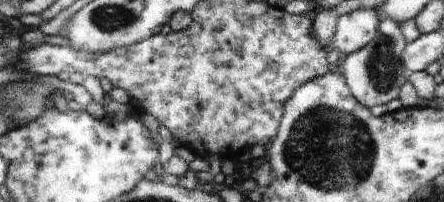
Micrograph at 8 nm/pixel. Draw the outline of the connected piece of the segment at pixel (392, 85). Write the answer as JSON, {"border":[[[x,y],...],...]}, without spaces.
{"border":[[[383,19],[378,33],[363,48],[340,61],[341,74],[357,102],[371,108],[398,98],[401,87],[408,81],[411,73],[402,61],[402,52],[406,44],[406,38],[399,25],[394,20]]]}

